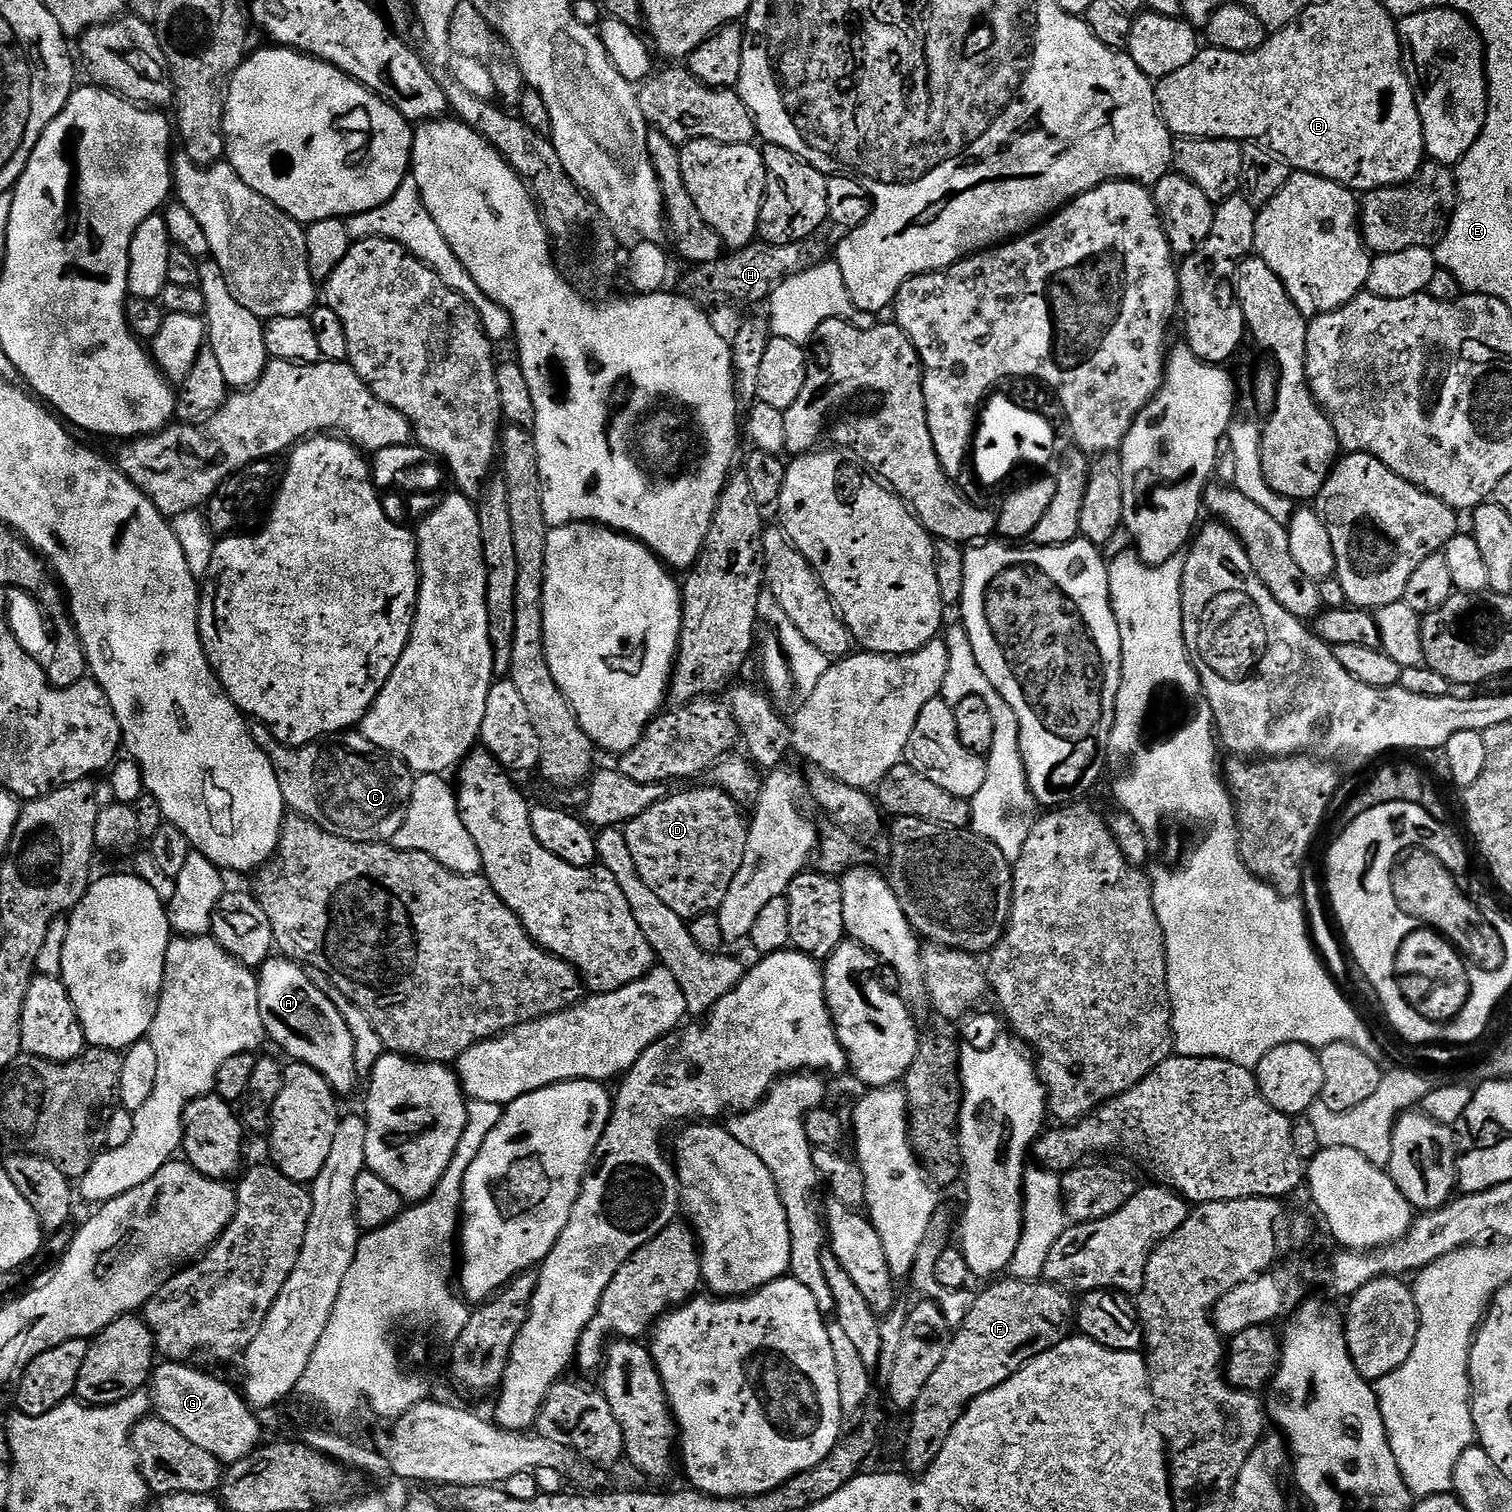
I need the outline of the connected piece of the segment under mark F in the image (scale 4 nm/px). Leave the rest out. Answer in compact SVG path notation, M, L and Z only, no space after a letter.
M1000 1278L985 1288L988 1289L977 1295L970 1314L966 1315L966 1320L953 1331L952 1341L948 1343L948 1349L938 1365L938 1370L934 1370L930 1382L926 1382L918 1402L910 1410L912 1425L908 1428L908 1446L904 1450L904 1460L908 1463L909 1473L927 1472L928 1467L938 1458L938 1454L942 1454L942 1446L946 1446L946 1438L950 1438L958 1418L964 1416L965 1410L979 1396L1002 1386L1002 1382L1021 1372L1034 1358L1046 1354L1046 1350L1054 1350L1054 1346L1069 1339L1076 1328L1077 1301L1073 1293L1059 1288L1056 1284L1049 1284L1040 1278L1035 1280Z

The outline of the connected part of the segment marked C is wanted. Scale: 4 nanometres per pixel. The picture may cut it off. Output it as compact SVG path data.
M253 723L251 729L254 742L267 754L274 766L274 774L278 774L278 786L282 786L285 805L295 815L314 822L324 832L359 844L390 842L394 834L402 830L402 822L406 822L406 814L412 801L414 783L414 773L403 760L374 746L374 742L370 742L356 730L316 740L300 748L289 748L265 724Z

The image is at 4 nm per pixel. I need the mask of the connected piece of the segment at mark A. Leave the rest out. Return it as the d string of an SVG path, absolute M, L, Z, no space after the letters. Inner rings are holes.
M270 958L265 962L265 964L260 965L258 969L258 979L260 981L260 989L258 990L258 1002L260 1003L260 1009L262 1010L262 1022L264 1023L264 1035L269 1041L273 1040L286 1055L292 1056L291 1058L295 1063L305 1064L310 1066L314 1070L318 1070L318 1074L322 1074L322 1078L326 1078L326 1082L332 1091L337 1094L343 1094L343 1092L348 1092L356 1084L356 1079L358 1079L358 1073L356 1071L356 1059L354 1058L354 1038L350 1034L350 1030L346 1026L346 1022L342 1018L342 1014L338 1009L336 1009L336 1003L330 999L327 994L320 989L317 984L310 982L307 971L295 959L292 958Z

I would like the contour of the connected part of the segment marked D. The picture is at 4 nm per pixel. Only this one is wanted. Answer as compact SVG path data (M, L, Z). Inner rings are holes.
M707 787L665 795L662 802L650 806L646 814L638 814L638 818L622 828L626 846L630 846L630 858L634 858L642 882L686 922L702 914L719 913L722 902L726 902L726 890L730 890L730 882L734 882L734 874L738 874L738 866L742 866L746 854L749 821L740 813L741 805L721 788Z

